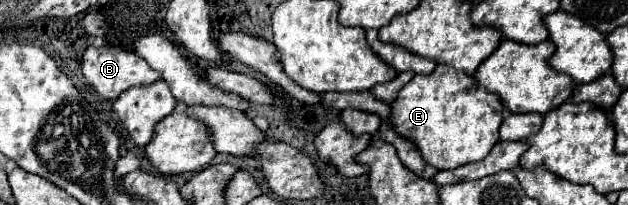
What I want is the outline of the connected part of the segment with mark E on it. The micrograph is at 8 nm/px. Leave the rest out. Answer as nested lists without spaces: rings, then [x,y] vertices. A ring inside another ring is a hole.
[[[437,65],[431,75],[415,75],[399,91],[399,97],[391,103],[389,123],[397,135],[407,139],[421,151],[427,165],[433,165],[437,169],[455,169],[459,165],[481,161],[493,149],[493,145],[499,141],[503,111],[505,109],[499,103],[499,97],[477,87],[469,75],[455,71],[451,65]]]

